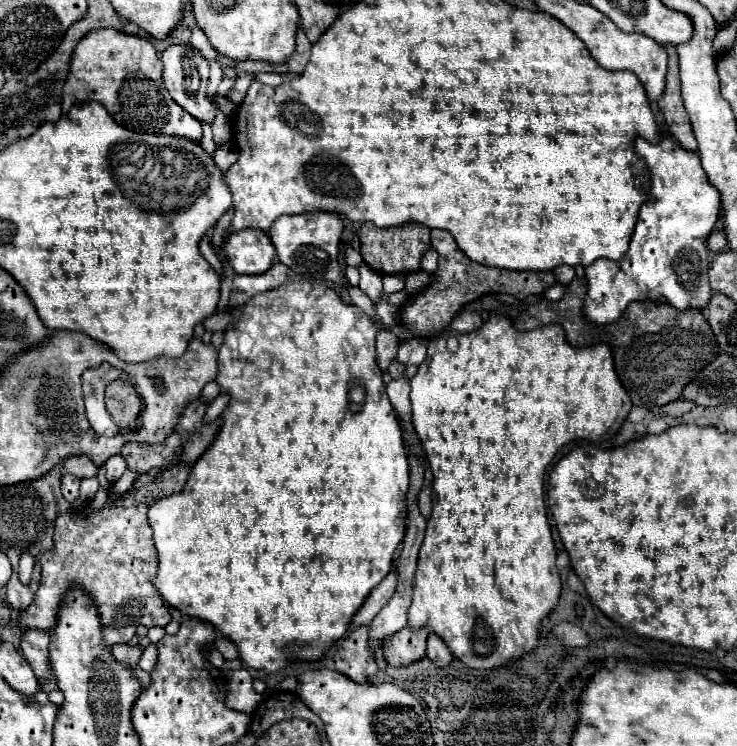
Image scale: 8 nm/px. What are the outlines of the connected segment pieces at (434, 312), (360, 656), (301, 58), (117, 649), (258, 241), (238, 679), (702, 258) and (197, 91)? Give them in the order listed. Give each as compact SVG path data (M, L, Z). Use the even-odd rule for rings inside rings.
M432 230L432 248L440 254L438 258L438 272L434 274L430 286L422 290L420 294L410 296L404 308L398 312L400 324L408 328L416 328L420 336L426 336L430 332L438 332L446 328L446 324L470 302L478 300L480 296L486 294L512 294L518 300L524 300L530 294L544 294L550 286L556 284L556 278L552 272L538 272L538 270L528 270L528 272L518 272L518 270L506 270L506 268L492 268L492 266L482 266L472 262L456 244L456 240L446 232L446 230Z
M354 630L340 642L334 654L334 668L356 682L366 682L378 672L376 658L368 646L368 630Z
M300 26L298 38L296 38L296 50L294 50L292 56L284 62L284 64L288 66L288 74L300 74L300 72L304 70L304 66L306 66L306 62L308 62L308 58L310 58L310 48L312 48L312 44L308 42L308 38L306 38L302 26Z
M116 644L116 646L112 646L112 654L122 666L138 666L142 650L138 646L130 646L130 644Z
M238 230L222 248L236 274L262 274L276 258L270 236L264 230Z
M246 668L234 670L230 674L228 682L228 694L226 694L226 706L236 710L236 712L246 712L252 714L256 706L264 700L262 694L254 692L252 688L252 676Z
M664 136L658 144L650 144L644 138L634 140L636 154L646 162L650 172L650 196L644 202L630 248L622 260L596 260L586 266L588 278L588 296L584 302L584 314L594 324L610 324L624 314L626 306L634 300L664 300L678 310L686 308L704 308L712 296L708 284L708 266L710 266L710 250L706 248L706 238L712 232L718 214L720 214L720 194L714 186L710 186L706 172L700 166L700 158L694 152L684 150L676 140Z
M174 44L168 46L162 52L162 80L166 84L166 90L170 92L170 96L184 108L188 110L192 116L196 116L198 120L208 120L212 122L216 116L216 108L214 104L208 102L206 98L206 84L208 84L208 60L192 46L186 44Z

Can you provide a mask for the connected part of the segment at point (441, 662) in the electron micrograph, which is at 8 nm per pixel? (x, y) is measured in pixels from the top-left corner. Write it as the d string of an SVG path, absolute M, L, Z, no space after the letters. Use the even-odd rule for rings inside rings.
M428 634L428 648L426 648L426 656L430 660L434 660L438 666L448 666L452 662L452 654L448 650L448 646L442 642L440 636L436 634Z

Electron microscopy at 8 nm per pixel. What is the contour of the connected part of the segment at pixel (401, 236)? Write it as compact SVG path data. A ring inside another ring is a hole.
M364 222L360 226L360 230L356 232L356 236L362 242L360 254L364 258L364 262L376 270L382 276L390 276L390 274L412 274L422 270L422 256L426 250L430 250L430 228L422 226L422 224L402 224L402 226L394 226L394 228L378 228L372 222Z

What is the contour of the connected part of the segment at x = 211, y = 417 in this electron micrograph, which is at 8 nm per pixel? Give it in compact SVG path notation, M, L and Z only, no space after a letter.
M220 394L216 400L212 400L210 402L210 406L206 408L206 414L204 414L204 422L214 422L220 414L222 414L222 410L226 408L226 404L228 404L228 396L226 394Z

